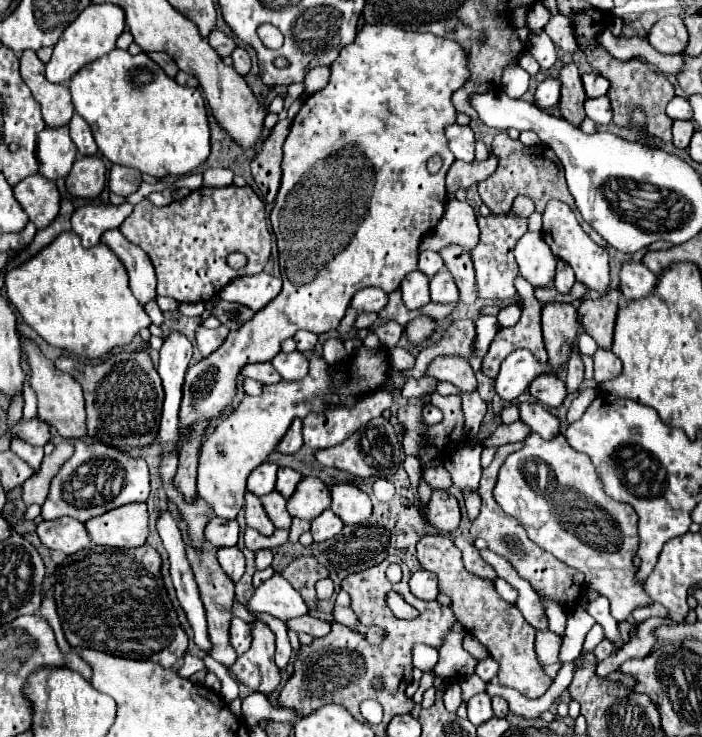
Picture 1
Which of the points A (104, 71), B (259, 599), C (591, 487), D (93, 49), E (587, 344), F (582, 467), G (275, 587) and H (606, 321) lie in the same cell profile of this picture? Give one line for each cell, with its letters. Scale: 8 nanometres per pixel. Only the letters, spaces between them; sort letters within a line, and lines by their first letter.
A
B G
C F
D
E
H

